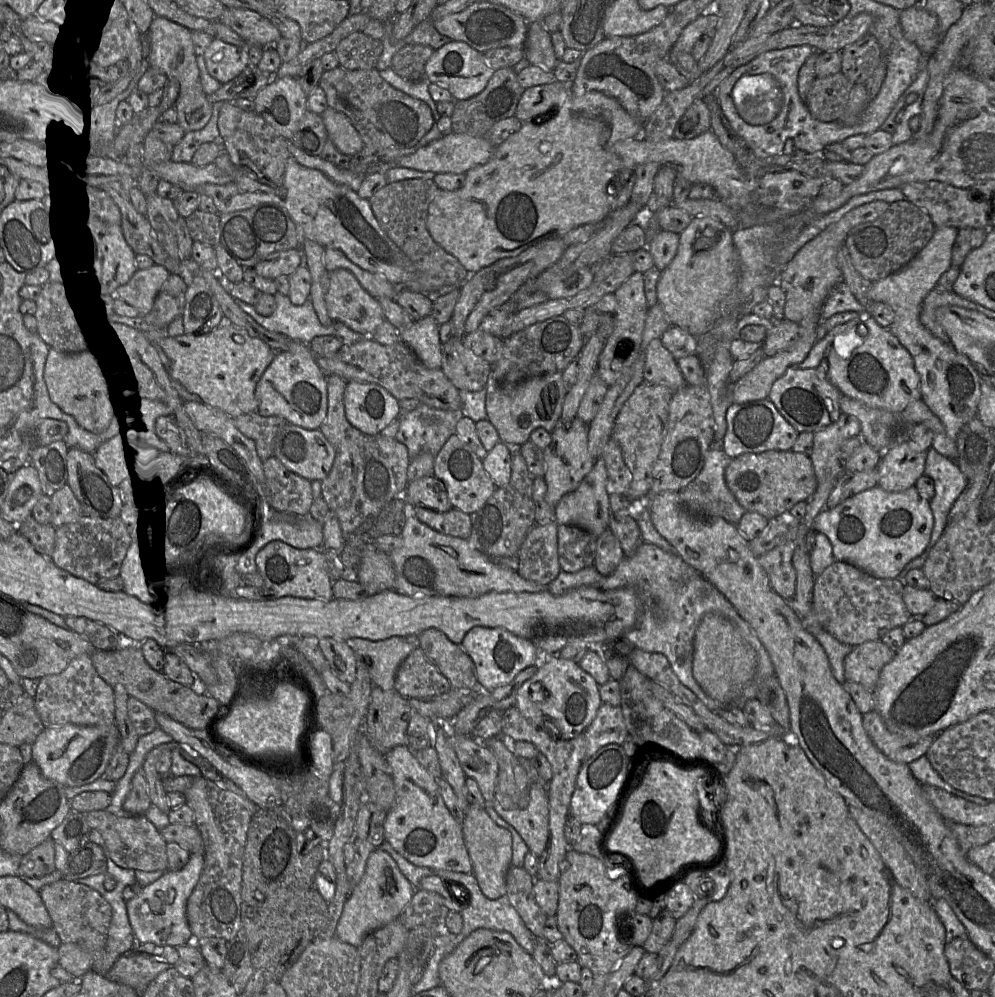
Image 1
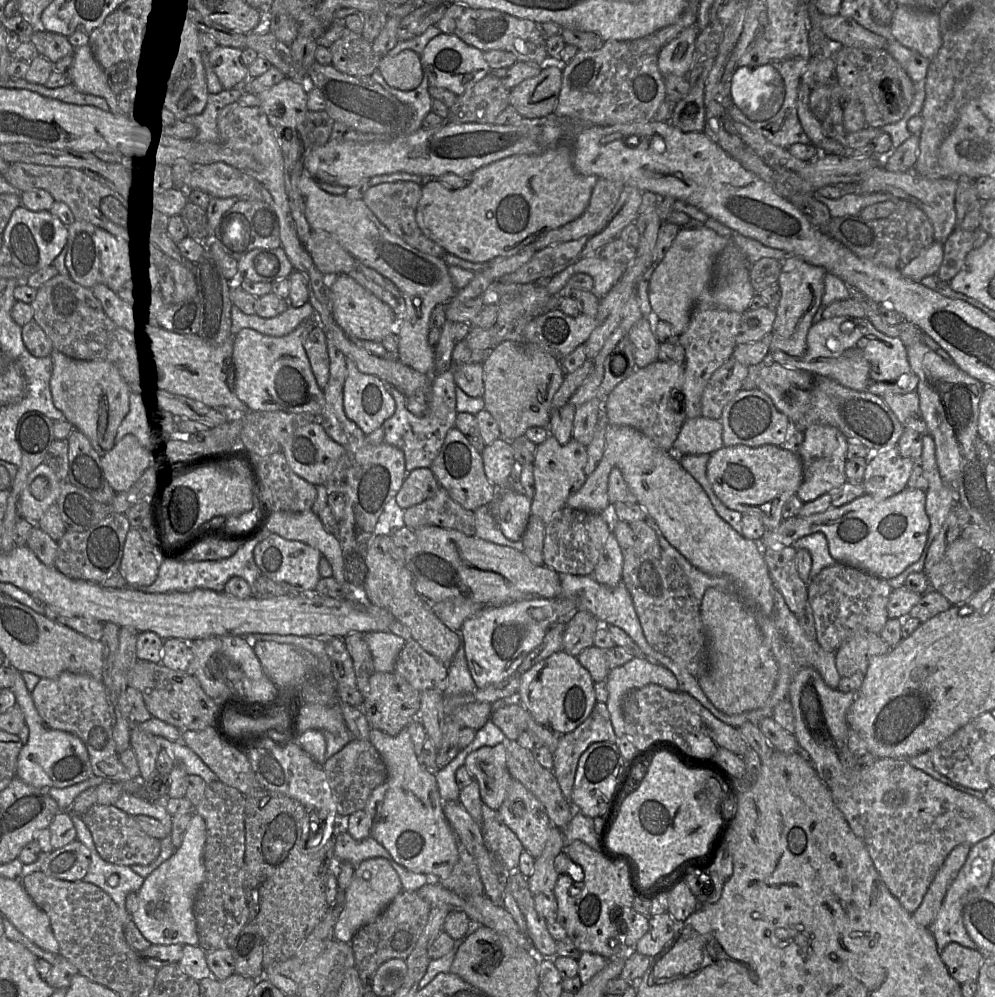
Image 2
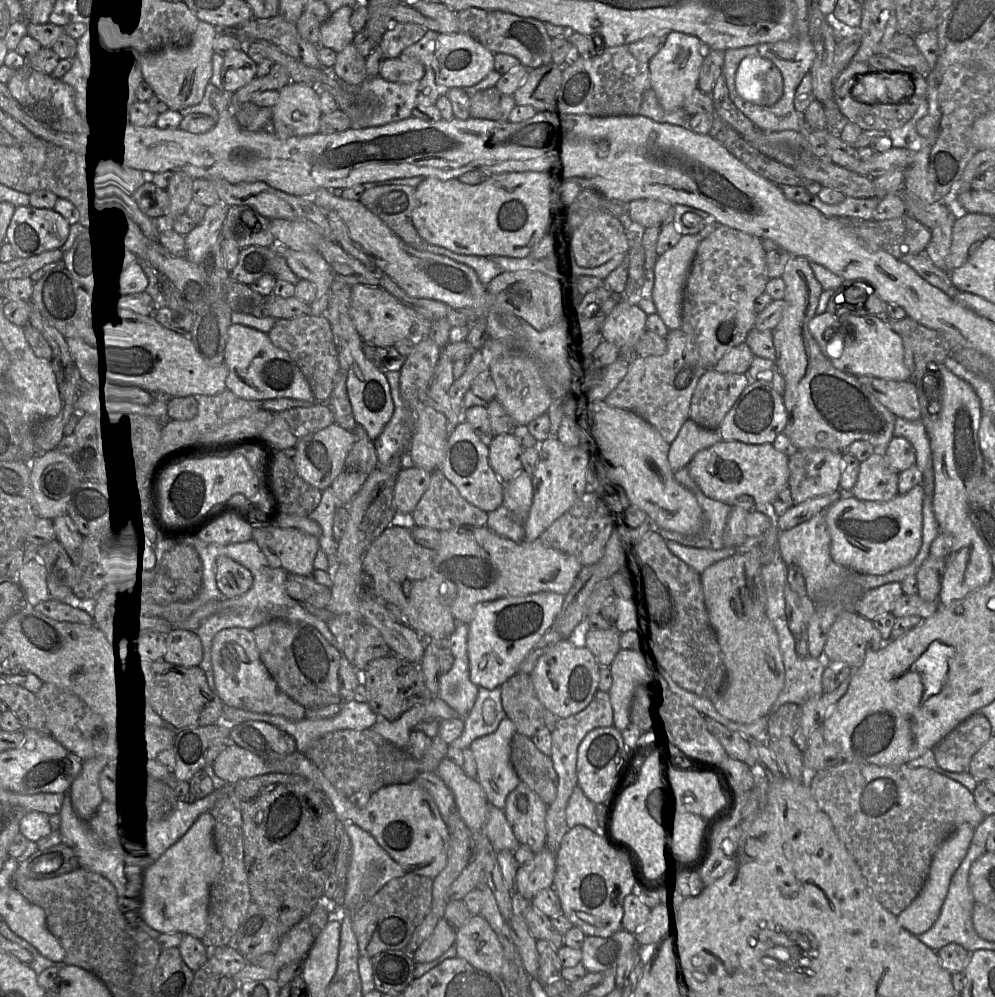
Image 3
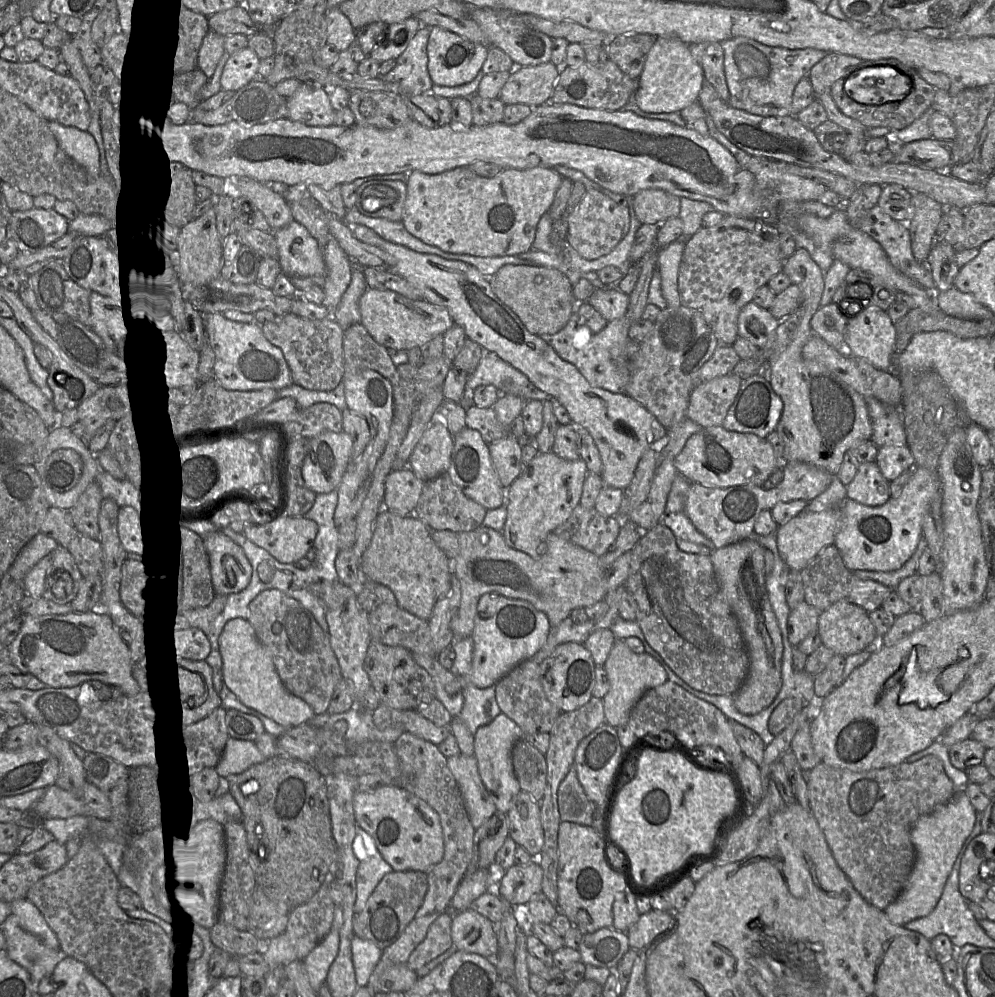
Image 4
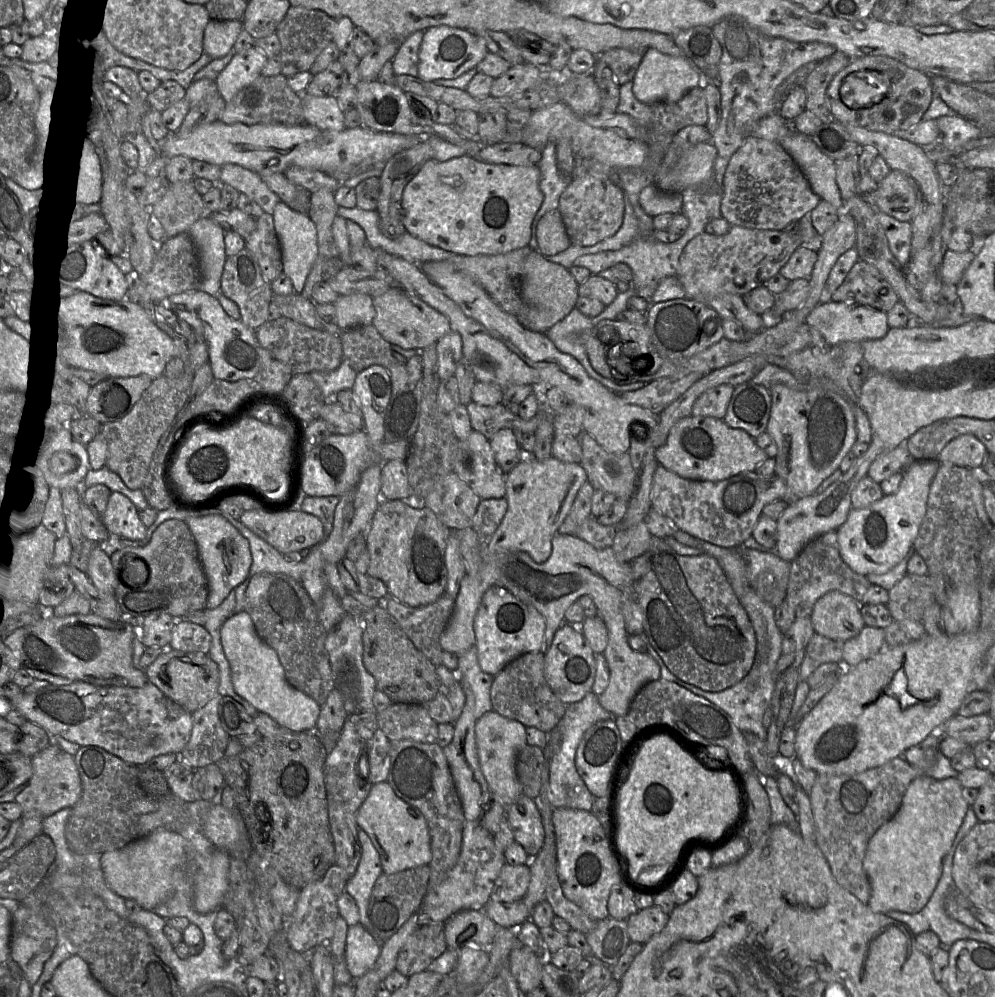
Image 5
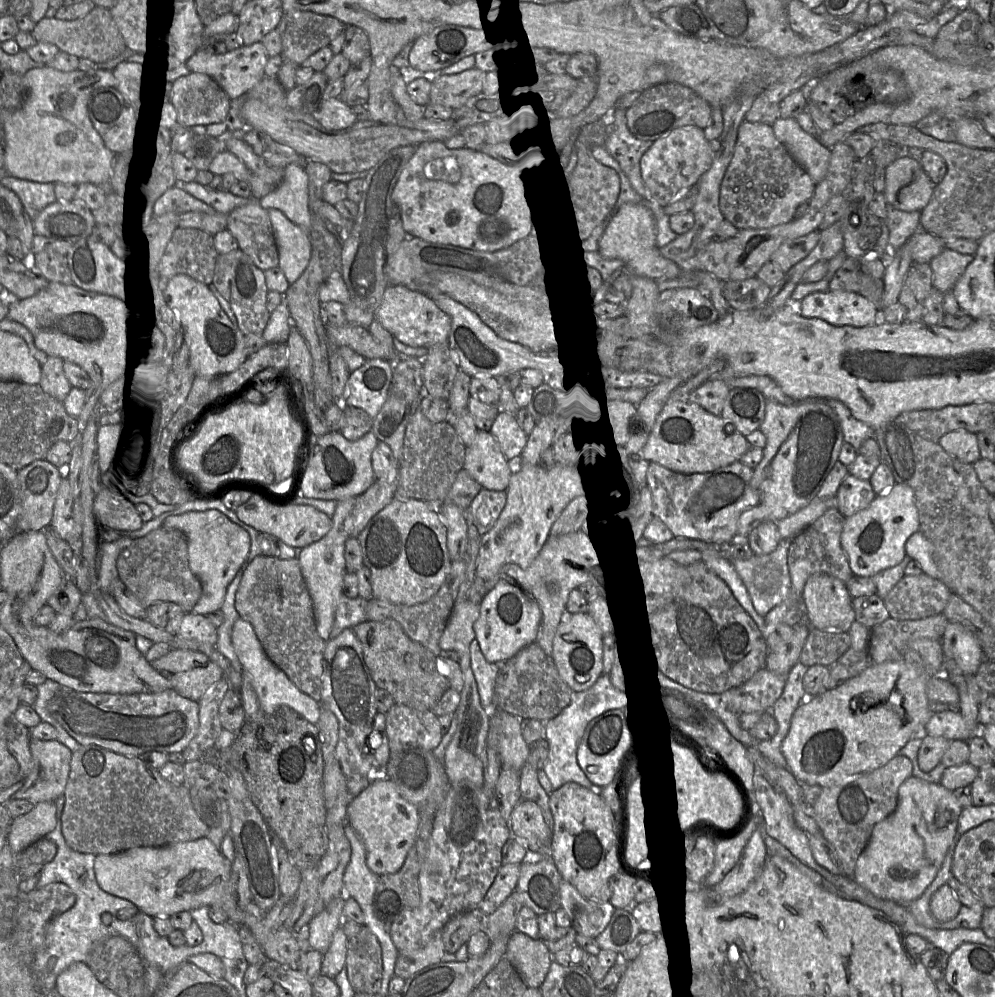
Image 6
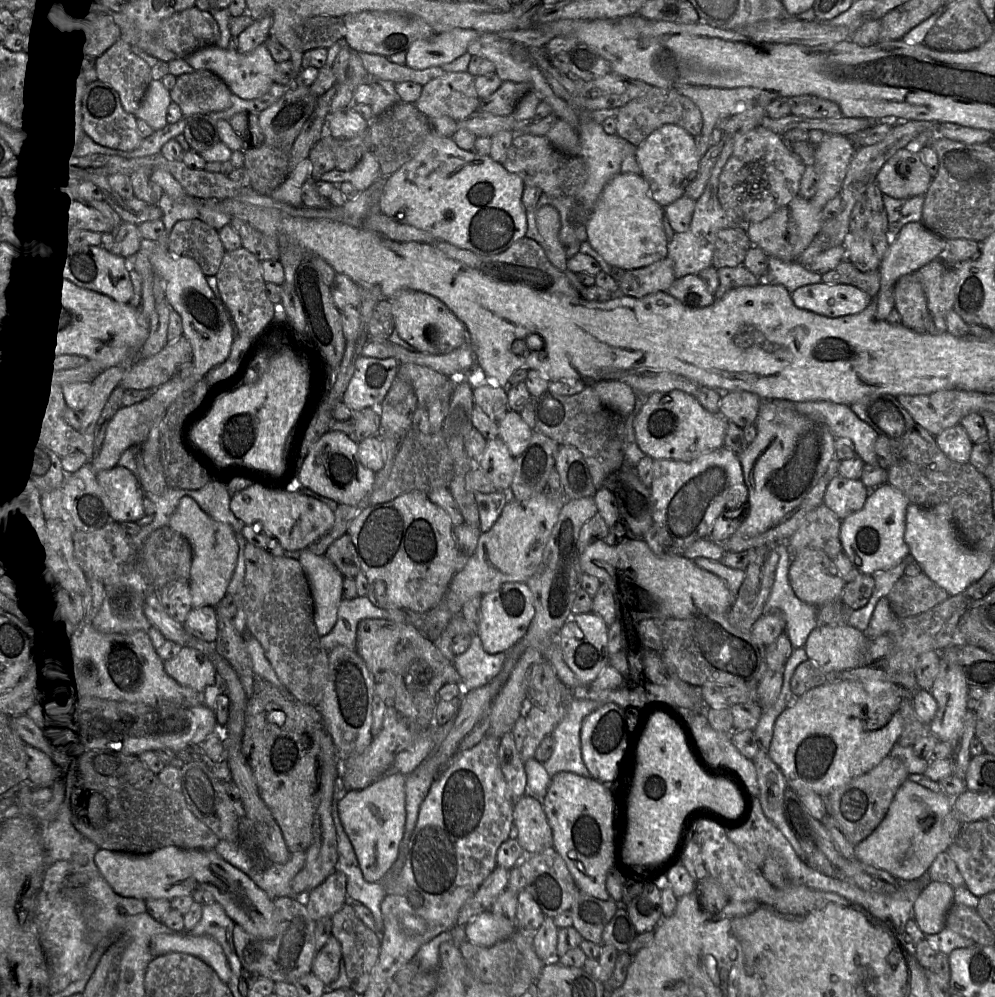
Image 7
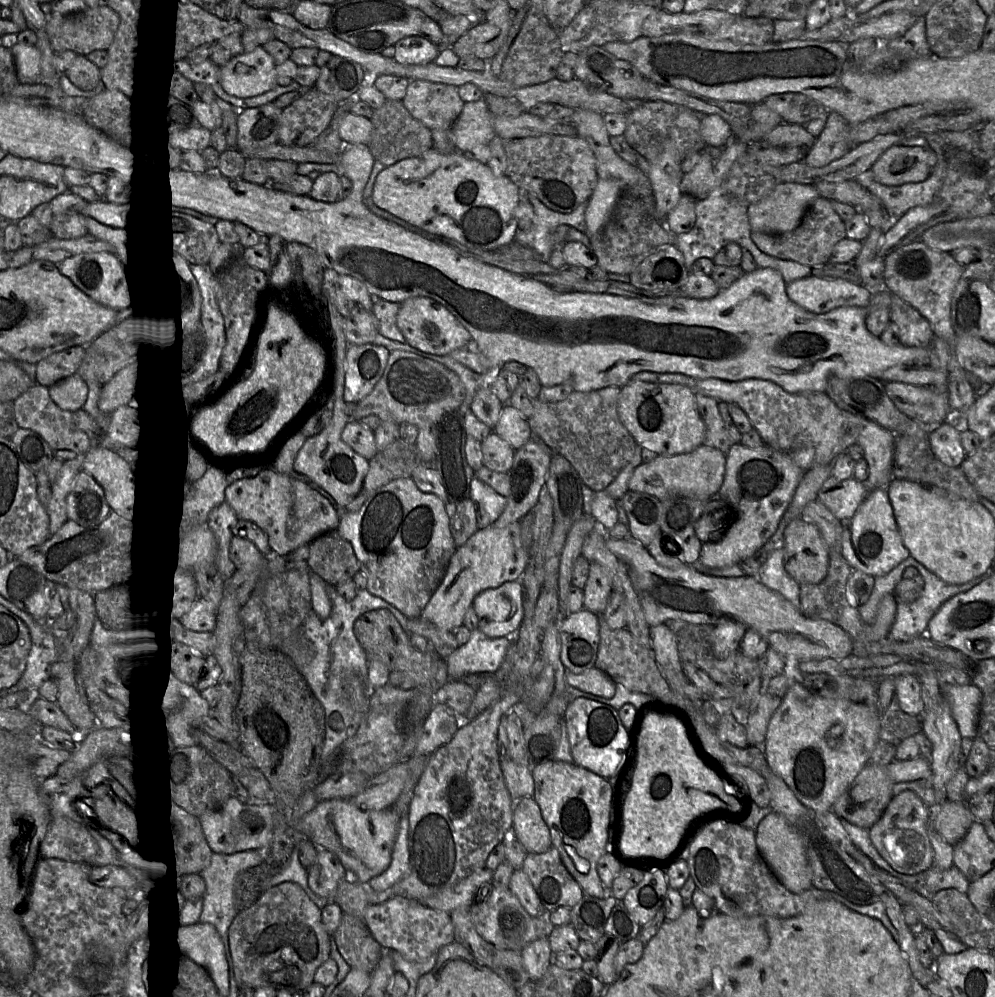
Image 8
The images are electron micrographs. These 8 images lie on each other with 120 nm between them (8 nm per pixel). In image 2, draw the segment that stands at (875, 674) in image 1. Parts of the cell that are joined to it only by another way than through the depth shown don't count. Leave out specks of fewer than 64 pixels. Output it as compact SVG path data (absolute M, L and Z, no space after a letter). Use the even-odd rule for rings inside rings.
M857 632L835 651L835 665L840 677L851 676L857 672L865 674L873 658L886 654L891 647L879 636L872 632Z

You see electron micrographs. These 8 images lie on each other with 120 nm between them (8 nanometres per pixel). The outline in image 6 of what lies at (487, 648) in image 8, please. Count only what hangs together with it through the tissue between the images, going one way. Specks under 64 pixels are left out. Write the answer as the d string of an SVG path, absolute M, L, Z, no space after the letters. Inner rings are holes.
M475 639L471 642L469 650L470 667L477 684L481 705L490 711L492 708L497 708L494 685L500 665L486 661Z

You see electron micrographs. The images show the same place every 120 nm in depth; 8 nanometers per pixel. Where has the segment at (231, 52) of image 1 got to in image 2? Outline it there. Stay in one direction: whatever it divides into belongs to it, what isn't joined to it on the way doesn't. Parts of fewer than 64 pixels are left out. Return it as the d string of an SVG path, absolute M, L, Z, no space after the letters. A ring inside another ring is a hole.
M218 45L208 57L224 89L242 87L249 78L248 66L242 61L240 48Z

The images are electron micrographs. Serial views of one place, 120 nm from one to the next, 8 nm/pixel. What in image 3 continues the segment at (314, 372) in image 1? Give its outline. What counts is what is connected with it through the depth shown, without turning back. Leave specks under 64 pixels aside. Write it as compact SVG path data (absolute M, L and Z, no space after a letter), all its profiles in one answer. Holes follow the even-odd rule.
M284 249L284 256L296 276L311 281L316 288L316 297L310 304L310 315L324 315L328 305L329 288L334 279L334 272L329 263L318 250ZM231 324L227 333L224 364L228 368L227 389L242 399L262 402L275 398L314 401L306 378L288 353L274 346L266 333L255 328Z

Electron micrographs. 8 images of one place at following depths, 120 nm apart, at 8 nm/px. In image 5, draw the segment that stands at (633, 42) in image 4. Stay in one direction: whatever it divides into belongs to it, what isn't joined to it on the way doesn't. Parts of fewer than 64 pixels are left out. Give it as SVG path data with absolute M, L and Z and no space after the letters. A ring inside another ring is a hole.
M617 48L600 54L597 60L607 65L611 69L616 83L622 85L632 82L644 53Z

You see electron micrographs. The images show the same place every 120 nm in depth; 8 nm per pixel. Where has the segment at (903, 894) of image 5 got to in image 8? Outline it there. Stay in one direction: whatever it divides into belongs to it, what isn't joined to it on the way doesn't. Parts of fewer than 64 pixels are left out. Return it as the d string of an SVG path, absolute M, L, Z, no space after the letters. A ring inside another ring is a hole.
M911 790L894 795L880 819L869 829L872 844L897 872L916 875L933 867L934 850L928 836L930 808Z

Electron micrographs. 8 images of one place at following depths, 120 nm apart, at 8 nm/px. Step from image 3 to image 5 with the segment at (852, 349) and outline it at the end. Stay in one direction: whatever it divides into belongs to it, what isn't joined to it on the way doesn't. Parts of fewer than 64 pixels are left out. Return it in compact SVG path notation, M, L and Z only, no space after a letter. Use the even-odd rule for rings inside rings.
M851 302L819 303L809 313L805 324L815 328L830 345L843 342L862 342L883 338L888 330L887 313Z

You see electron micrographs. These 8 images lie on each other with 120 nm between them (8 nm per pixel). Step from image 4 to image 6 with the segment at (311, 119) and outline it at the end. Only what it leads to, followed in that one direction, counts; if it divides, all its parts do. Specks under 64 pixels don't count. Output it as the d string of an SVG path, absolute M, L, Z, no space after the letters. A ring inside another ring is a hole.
M340 97L323 99L313 115L326 130L347 130L358 120Z

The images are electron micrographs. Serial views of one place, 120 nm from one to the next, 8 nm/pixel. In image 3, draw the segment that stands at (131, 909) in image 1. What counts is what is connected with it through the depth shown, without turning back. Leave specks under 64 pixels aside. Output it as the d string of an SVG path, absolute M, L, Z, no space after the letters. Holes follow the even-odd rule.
M202 813L185 834L153 861L138 895L137 911L144 921L160 933L180 932L200 940L206 936L211 885L222 868L222 858L214 843L214 816Z

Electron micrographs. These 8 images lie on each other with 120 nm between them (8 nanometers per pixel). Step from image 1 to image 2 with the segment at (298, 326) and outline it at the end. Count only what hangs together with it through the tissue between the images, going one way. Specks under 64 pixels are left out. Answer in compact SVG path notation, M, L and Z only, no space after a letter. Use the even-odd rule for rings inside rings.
M308 301L302 307L288 308L273 318L263 318L258 314L245 314L237 306L232 307L233 336L243 328L256 330L264 335L281 337L295 330L303 321L314 318L317 321L316 311Z

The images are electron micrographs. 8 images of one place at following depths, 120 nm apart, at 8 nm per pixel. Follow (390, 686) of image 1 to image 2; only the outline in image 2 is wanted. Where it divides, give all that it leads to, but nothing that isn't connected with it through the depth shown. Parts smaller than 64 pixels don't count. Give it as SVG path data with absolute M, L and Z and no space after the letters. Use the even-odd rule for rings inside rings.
M390 631L368 632L364 634L364 639L373 658L374 670L393 672L406 641Z

